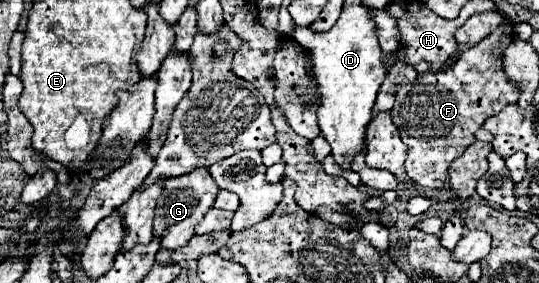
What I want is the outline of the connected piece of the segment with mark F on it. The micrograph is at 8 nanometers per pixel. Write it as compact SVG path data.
M504 20L480 44L462 52L454 66L436 74L418 74L412 84L404 84L396 92L396 102L390 114L408 146L404 166L414 182L428 188L442 188L452 160L474 142L474 134L484 120L518 102L518 84L508 80L502 64L502 52L512 42L512 22Z

